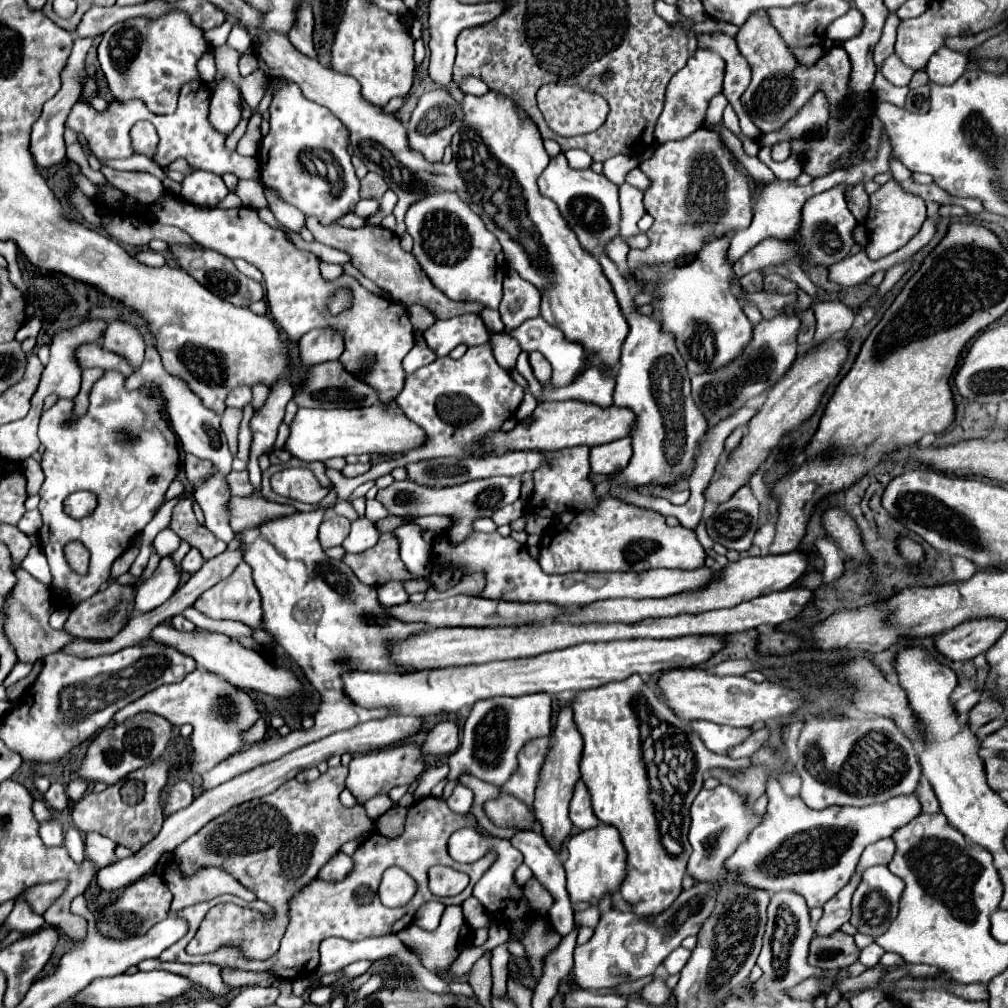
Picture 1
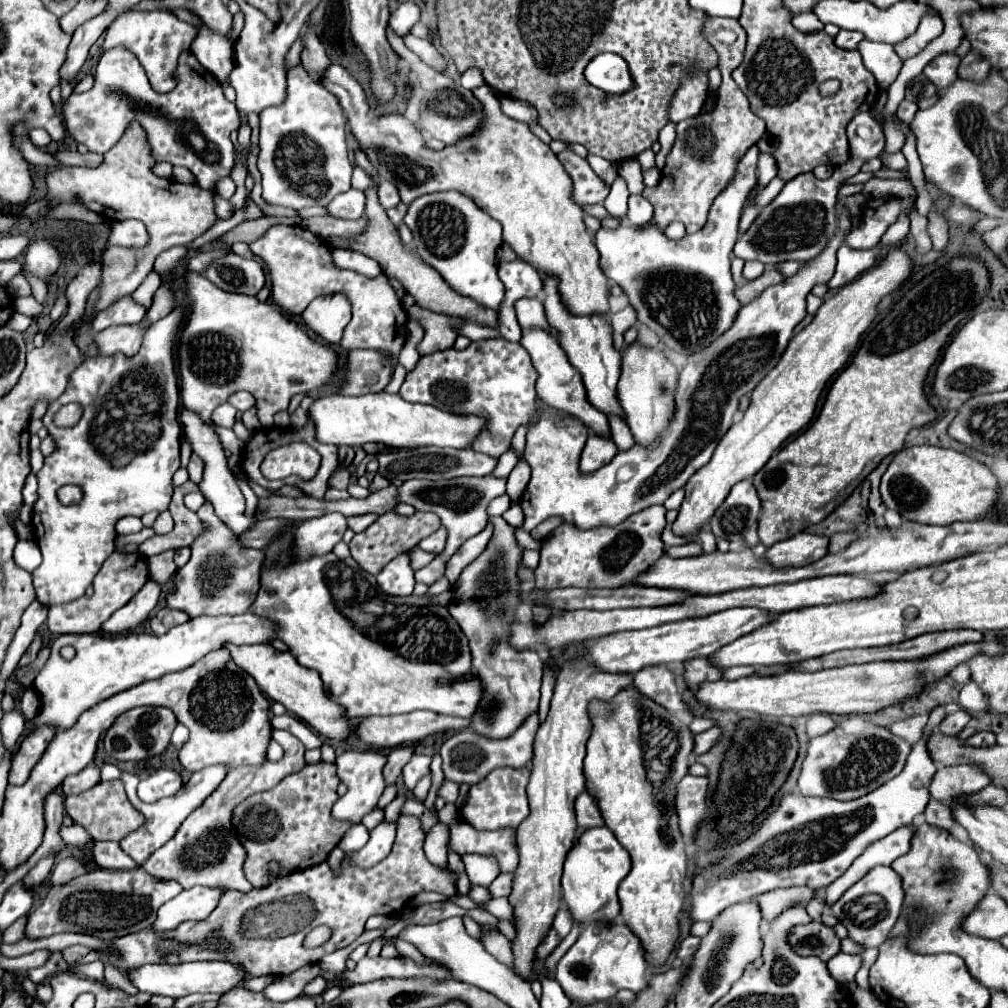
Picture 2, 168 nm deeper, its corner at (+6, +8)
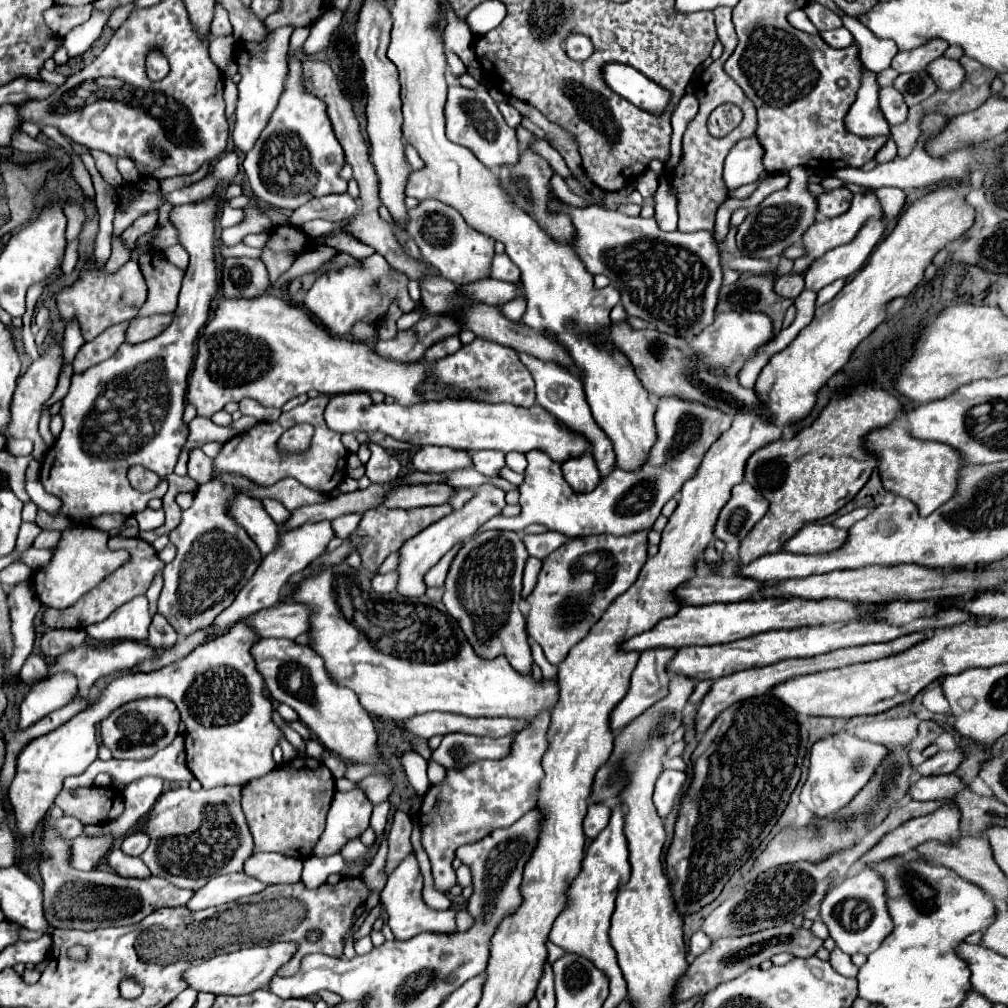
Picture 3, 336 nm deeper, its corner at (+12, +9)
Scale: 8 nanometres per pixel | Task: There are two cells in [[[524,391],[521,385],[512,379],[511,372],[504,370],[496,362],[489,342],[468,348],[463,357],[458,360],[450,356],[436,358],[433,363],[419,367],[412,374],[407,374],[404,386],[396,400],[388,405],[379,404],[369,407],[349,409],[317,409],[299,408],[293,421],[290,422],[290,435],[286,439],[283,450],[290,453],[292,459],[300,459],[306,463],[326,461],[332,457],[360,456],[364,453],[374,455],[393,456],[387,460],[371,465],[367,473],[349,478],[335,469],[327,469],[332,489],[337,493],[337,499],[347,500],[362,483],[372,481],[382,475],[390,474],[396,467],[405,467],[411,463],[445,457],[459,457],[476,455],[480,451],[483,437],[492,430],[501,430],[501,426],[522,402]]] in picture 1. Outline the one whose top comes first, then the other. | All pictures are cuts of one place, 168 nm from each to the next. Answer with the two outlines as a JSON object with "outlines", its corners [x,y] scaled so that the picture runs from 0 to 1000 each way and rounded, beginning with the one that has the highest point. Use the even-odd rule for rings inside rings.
{"outlines":[[[[485,339],[465,344],[457,356],[436,354],[430,360],[416,364],[411,370],[404,371],[392,400],[405,416],[420,424],[424,432],[423,439],[399,451],[373,458],[364,469],[355,473],[346,474],[337,467],[325,464],[324,473],[334,489],[334,495],[344,496],[353,483],[387,470],[393,463],[404,464],[404,461],[419,456],[472,451],[479,434],[488,427],[497,427],[499,420],[514,406],[519,393],[520,388],[508,376],[507,369],[492,359]]],[[[392,397],[385,402],[376,399],[349,407],[297,405],[287,423],[288,432],[281,446],[288,449],[290,455],[298,455],[304,459],[320,458],[329,453],[357,452],[361,449],[367,452],[394,452],[420,443],[424,438],[420,424],[405,416]]]]}

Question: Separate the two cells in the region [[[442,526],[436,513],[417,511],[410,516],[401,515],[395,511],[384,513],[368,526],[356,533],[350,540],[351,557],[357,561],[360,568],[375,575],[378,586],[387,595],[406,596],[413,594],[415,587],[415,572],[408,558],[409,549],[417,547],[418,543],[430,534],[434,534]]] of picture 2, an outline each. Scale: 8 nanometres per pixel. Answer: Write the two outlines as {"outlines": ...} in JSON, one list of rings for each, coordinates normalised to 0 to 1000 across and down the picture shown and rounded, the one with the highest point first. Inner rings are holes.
{"outlines":[[[[392,507],[381,509],[365,522],[364,525],[353,529],[347,536],[348,553],[354,557],[357,563],[369,570],[375,571],[389,555],[405,549],[406,545],[414,543],[415,539],[427,530],[431,530],[438,522],[437,513],[433,509],[414,507],[407,512],[398,511]]],[[[405,549],[395,551],[376,567],[375,581],[384,590],[403,591],[410,589],[412,582],[412,567],[407,561]]]]}

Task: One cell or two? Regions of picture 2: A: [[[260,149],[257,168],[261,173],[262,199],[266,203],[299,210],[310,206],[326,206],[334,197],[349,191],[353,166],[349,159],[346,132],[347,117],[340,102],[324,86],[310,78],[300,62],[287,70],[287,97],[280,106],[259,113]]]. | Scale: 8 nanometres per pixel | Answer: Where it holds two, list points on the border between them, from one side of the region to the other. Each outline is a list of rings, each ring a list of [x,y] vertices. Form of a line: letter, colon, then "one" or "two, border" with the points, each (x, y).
A: one

